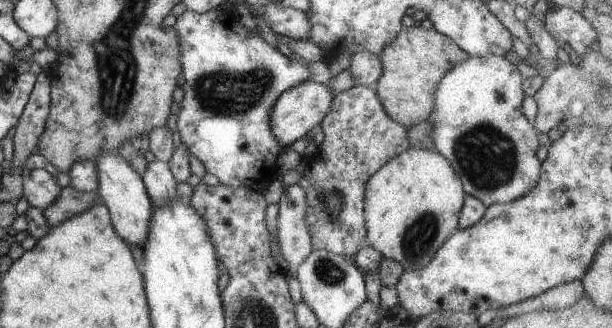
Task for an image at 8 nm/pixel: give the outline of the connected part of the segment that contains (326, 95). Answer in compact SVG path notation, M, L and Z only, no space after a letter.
M311 79L301 81L301 83L293 85L290 89L285 89L275 99L273 107L269 109L269 131L273 133L275 141L285 148L305 136L310 129L323 120L333 97L334 95L326 84L314 83Z

